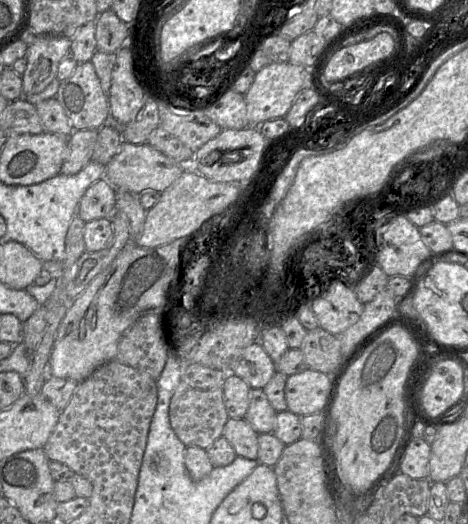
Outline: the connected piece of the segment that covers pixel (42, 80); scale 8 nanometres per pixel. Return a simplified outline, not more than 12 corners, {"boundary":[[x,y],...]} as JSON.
{"boundary":[[38,35],[28,46],[23,96],[42,92],[72,38]]}

